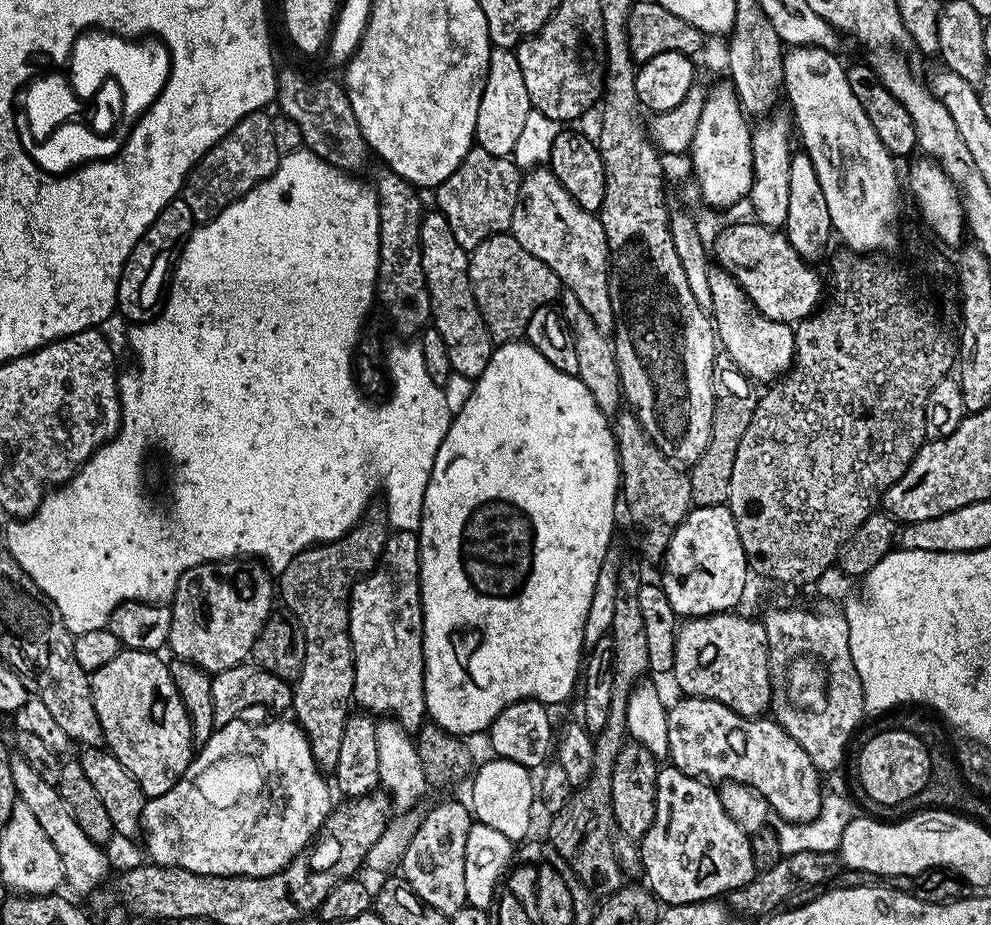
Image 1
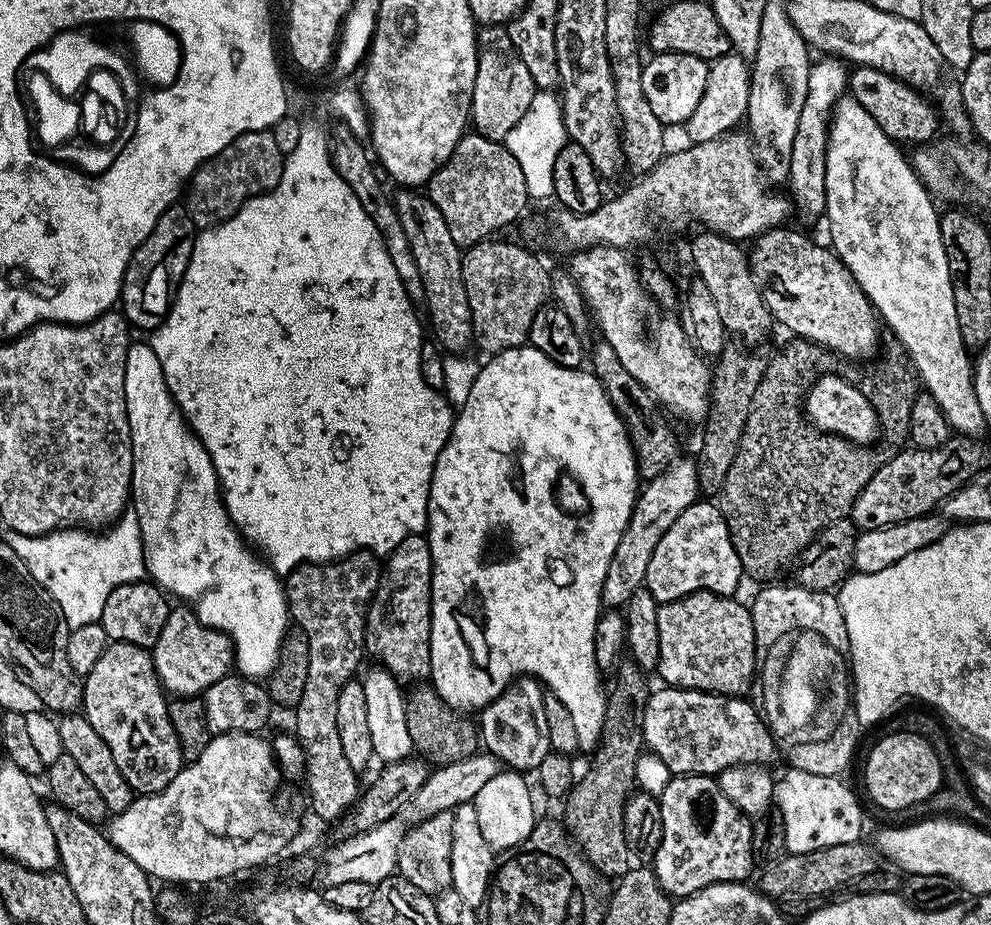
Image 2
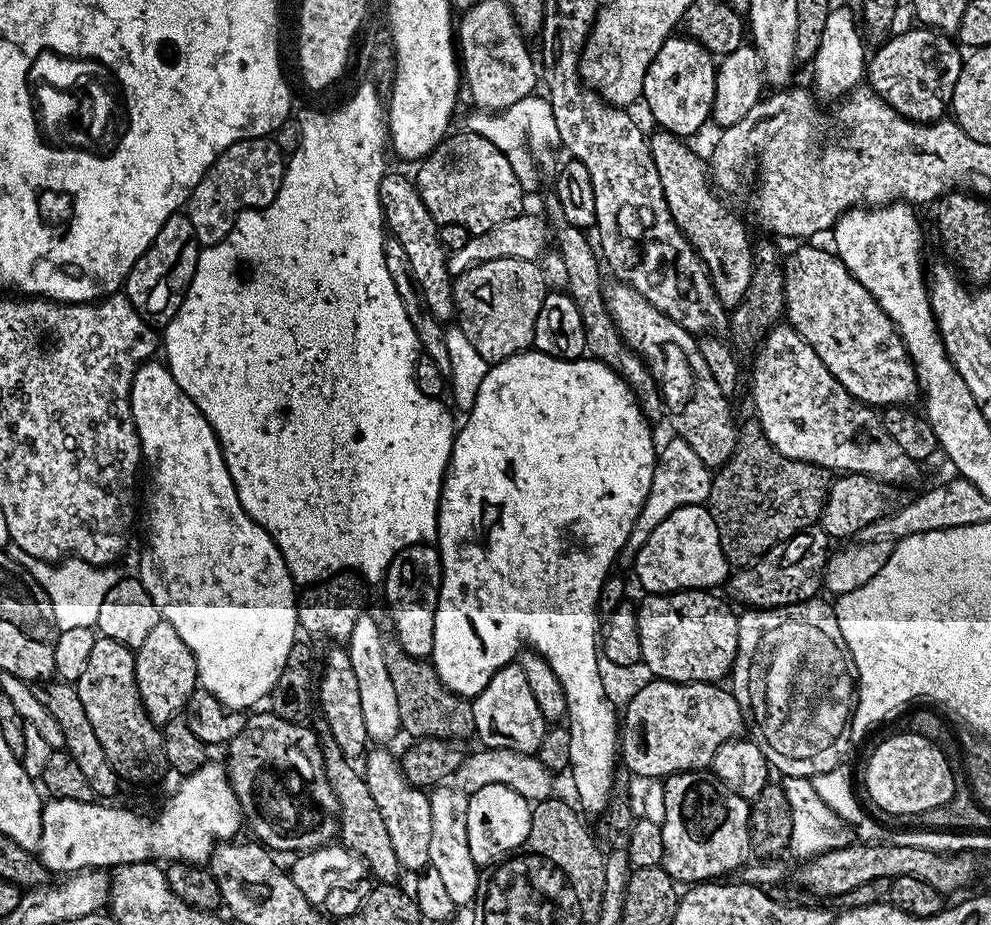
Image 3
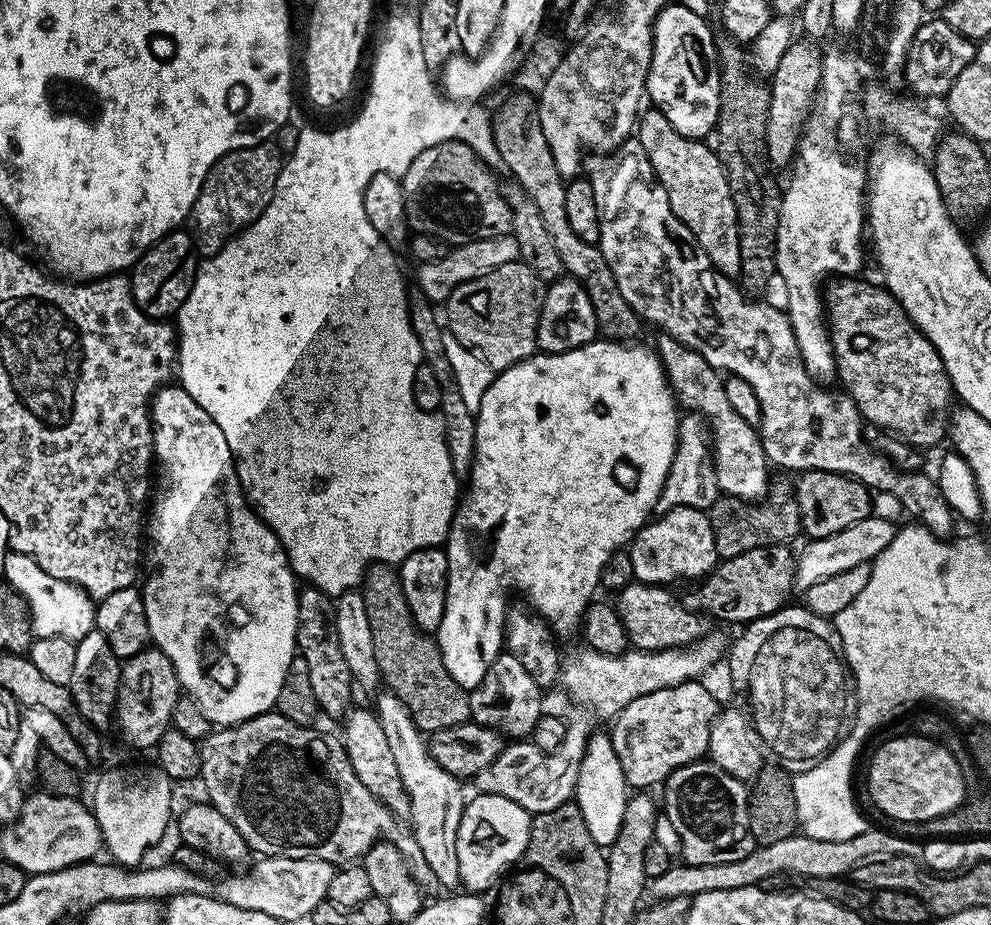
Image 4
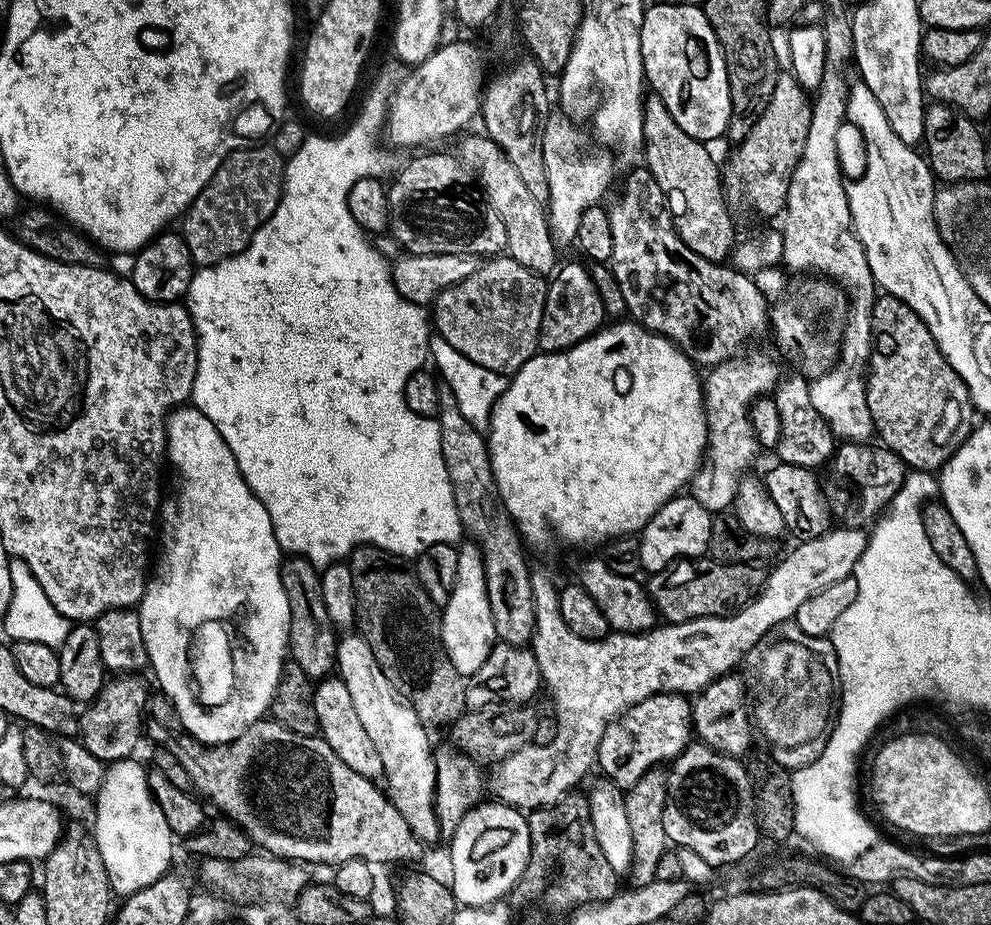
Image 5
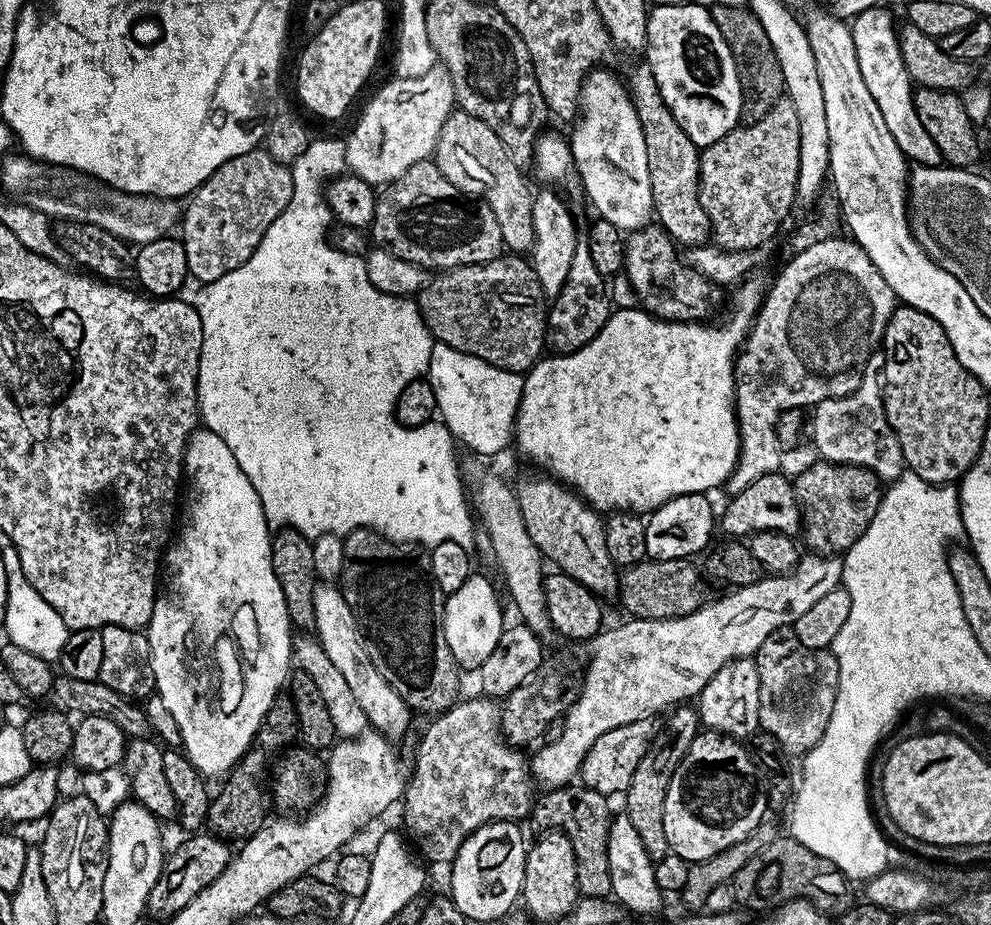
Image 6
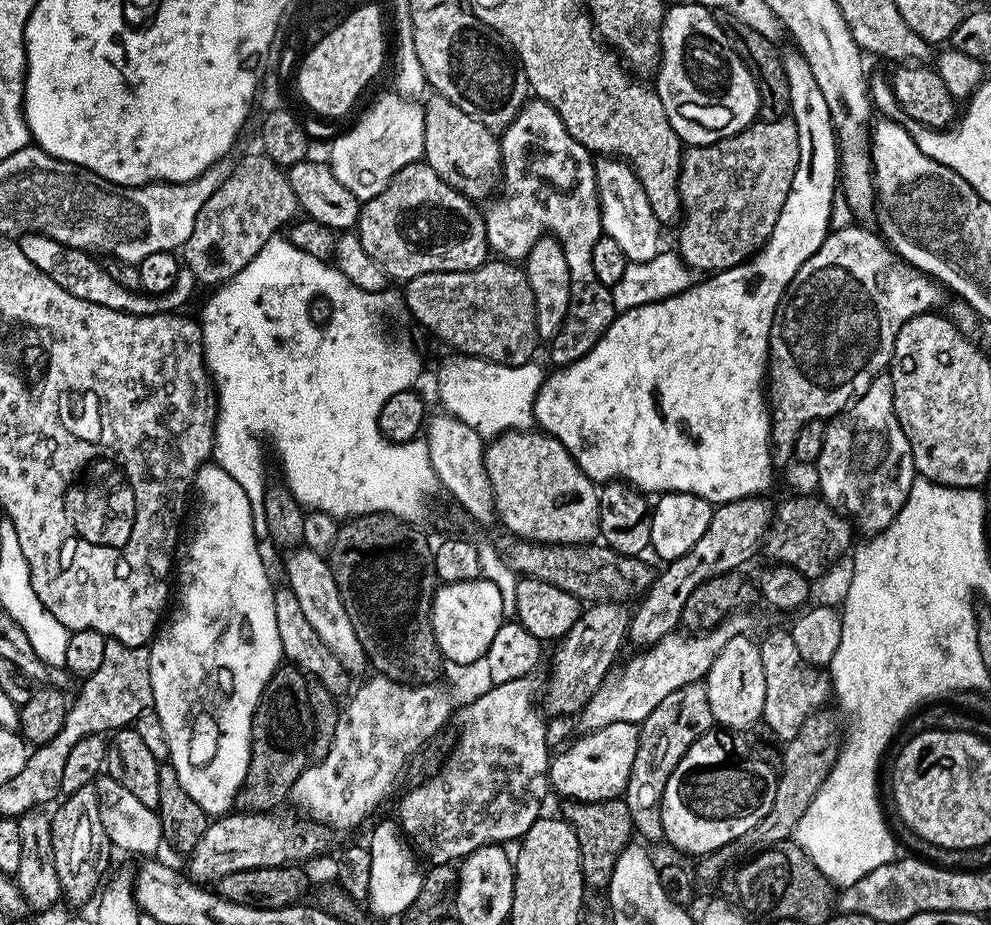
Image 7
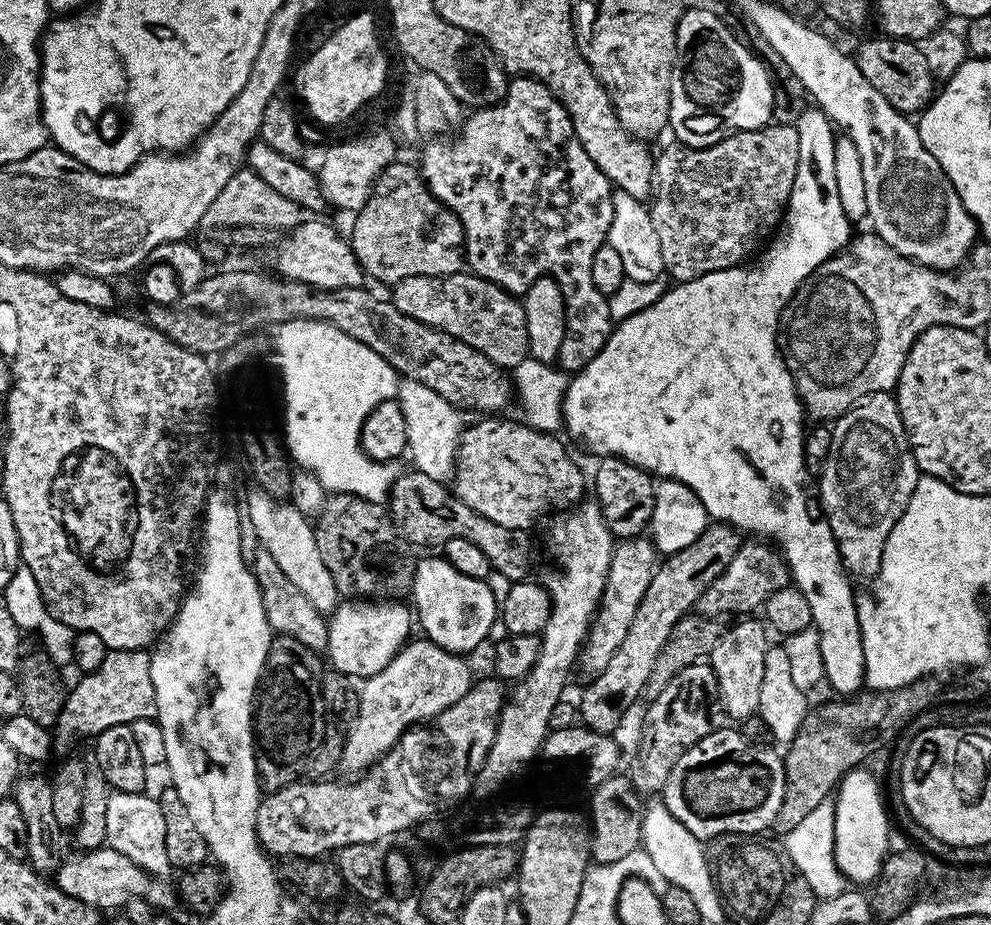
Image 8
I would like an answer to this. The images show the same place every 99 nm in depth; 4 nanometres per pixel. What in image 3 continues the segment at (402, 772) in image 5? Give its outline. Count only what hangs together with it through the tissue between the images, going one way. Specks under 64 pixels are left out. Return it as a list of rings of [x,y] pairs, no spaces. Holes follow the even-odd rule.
[[[440,786],[431,793],[430,812],[432,829],[430,830],[430,866],[438,870],[450,898],[458,906],[468,904],[482,888],[481,869],[470,856],[470,838],[466,836],[466,814],[468,796],[451,786]],[[480,888],[480,889],[479,889]]]

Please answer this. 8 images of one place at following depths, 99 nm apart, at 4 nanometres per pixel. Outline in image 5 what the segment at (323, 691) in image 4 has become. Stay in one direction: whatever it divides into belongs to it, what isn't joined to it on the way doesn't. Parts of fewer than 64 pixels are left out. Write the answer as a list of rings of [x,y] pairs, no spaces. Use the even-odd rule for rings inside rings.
[[[289,555],[280,565],[282,586],[286,590],[286,602],[290,602],[290,634],[288,635],[288,651],[290,659],[298,662],[302,670],[314,682],[331,677],[337,671],[336,645],[338,629],[326,610],[326,602],[322,602],[321,569],[301,556]]]

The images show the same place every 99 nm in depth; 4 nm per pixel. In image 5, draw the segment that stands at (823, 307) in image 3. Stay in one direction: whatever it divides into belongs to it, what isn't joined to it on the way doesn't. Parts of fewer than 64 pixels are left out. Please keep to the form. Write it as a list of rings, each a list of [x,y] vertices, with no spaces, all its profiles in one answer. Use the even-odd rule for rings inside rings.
[[[887,294],[877,295],[876,303],[872,305],[872,322],[878,335],[874,340],[874,351],[870,357],[870,367],[866,372],[866,402],[870,410],[870,418],[876,427],[875,435],[878,437],[879,443],[890,449],[894,454],[898,454],[898,458],[902,458],[909,469],[917,468],[920,472],[933,471],[932,473],[935,473],[944,467],[948,459],[958,450],[958,446],[962,446],[966,442],[966,438],[972,435],[974,409],[968,387],[964,385],[962,378],[958,378],[958,374],[952,369],[950,362],[946,362],[942,350],[938,350],[938,342],[934,342],[926,322],[922,322],[922,318],[918,318],[918,314],[914,314],[914,310],[910,310],[910,306],[906,306],[906,302]]]

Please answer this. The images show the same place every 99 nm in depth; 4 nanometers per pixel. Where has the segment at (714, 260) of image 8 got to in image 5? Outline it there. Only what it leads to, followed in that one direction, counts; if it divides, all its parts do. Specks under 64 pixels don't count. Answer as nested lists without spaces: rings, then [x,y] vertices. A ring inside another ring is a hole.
[[[777,75],[766,110],[754,122],[750,134],[735,145],[736,153],[722,164],[724,198],[737,213],[757,212],[760,216],[779,217],[785,211],[790,178],[794,178],[802,150],[806,150],[810,129],[812,105],[804,101],[804,96],[805,89],[797,84],[795,76]]]

